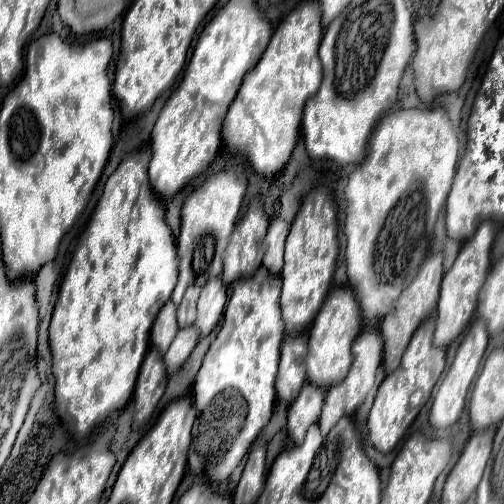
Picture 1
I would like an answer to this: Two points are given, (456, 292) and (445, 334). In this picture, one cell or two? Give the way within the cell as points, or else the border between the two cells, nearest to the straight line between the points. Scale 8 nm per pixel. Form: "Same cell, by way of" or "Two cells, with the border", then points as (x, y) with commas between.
Same cell, by way of (450, 313)

